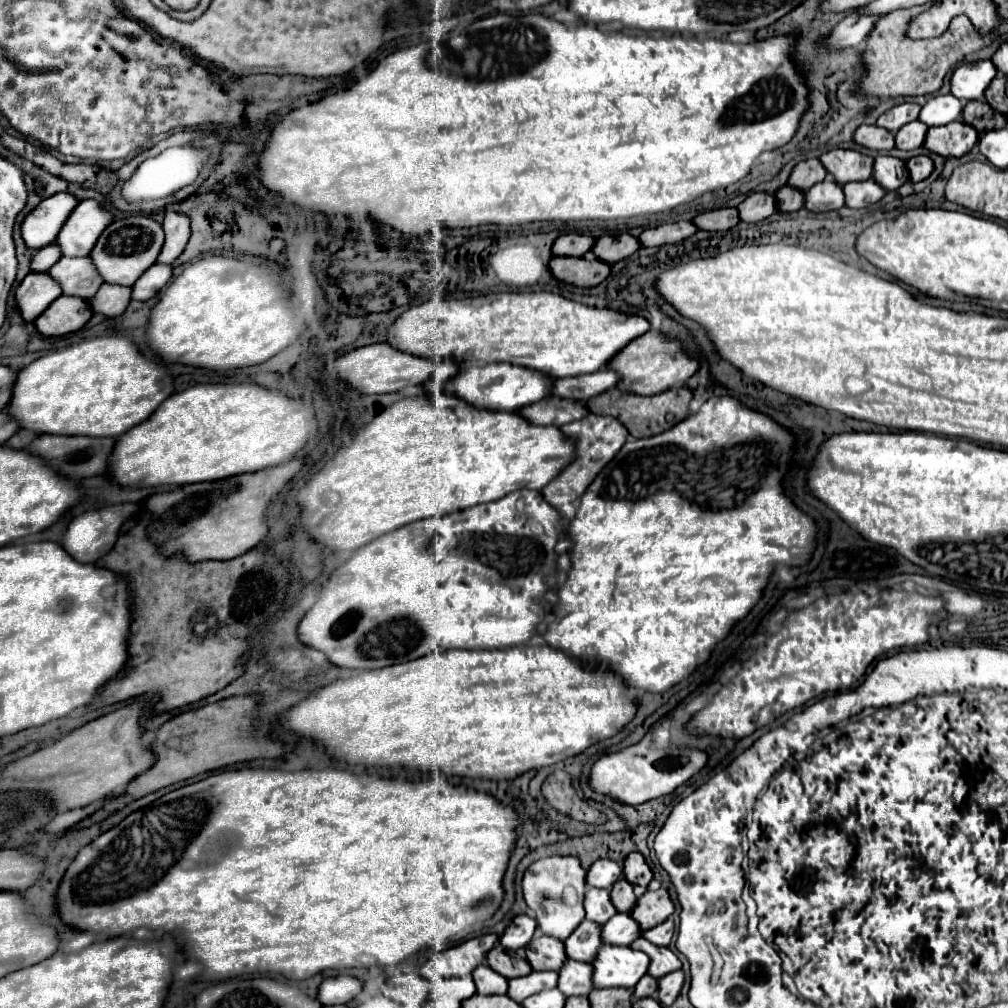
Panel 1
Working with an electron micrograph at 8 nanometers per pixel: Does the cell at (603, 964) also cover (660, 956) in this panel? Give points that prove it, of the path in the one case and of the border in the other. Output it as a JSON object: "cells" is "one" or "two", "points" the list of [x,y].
{"cells":"two","points":[[630,946],[632,947],[632,949],[643,951],[644,953],[647,953],[650,956],[650,968],[648,969],[648,974]]}

